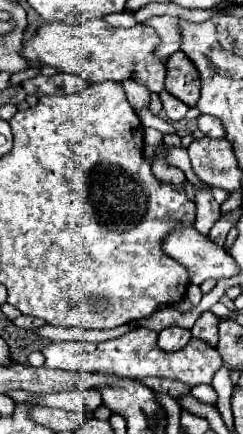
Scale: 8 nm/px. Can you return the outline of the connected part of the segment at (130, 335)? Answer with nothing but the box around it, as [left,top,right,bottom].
[42,328,222,386]

